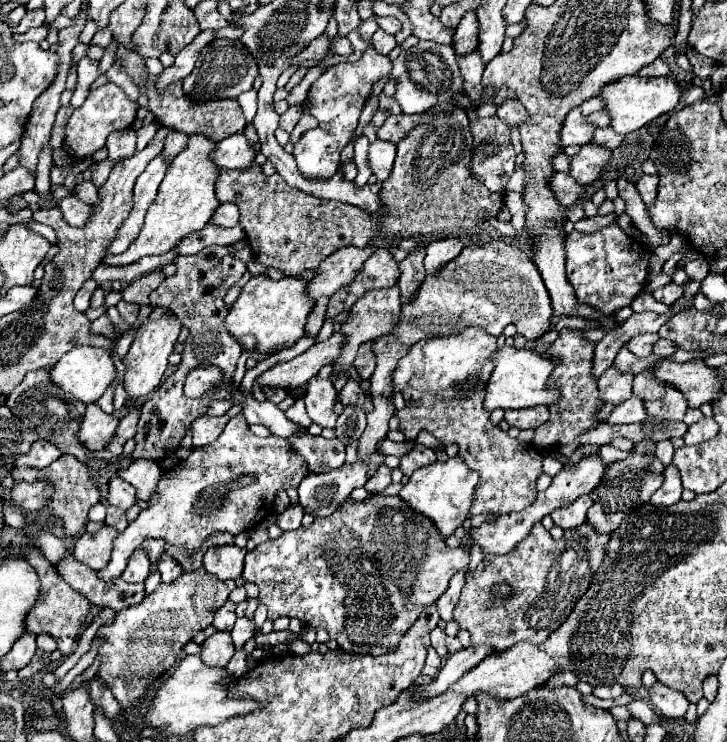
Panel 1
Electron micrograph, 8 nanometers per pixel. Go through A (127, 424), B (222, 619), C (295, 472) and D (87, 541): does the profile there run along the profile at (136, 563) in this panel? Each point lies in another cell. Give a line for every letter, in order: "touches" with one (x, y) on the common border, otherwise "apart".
A: apart
B: apart
C: touches (128, 559)
D: apart

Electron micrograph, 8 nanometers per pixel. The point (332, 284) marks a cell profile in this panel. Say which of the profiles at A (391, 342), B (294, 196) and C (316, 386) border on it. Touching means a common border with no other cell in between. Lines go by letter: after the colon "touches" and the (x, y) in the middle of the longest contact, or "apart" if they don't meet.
A: apart
B: touches (338, 249)
C: apart

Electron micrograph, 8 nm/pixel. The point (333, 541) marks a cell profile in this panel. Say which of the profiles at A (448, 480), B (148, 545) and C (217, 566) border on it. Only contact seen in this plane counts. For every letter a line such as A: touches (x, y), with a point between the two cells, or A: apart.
A: touches (420, 514)
B: apart
C: touches (243, 563)

